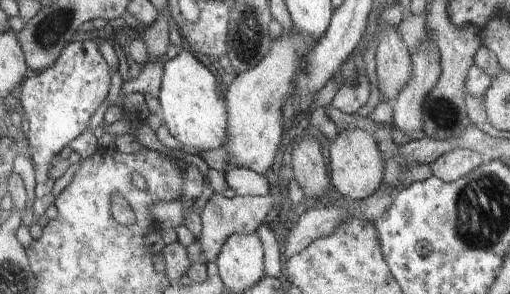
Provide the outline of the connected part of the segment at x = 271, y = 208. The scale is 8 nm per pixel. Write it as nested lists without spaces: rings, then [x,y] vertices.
[[[270,193],[264,196],[233,196],[212,194],[204,210],[201,212],[202,234],[197,238],[202,254],[206,256],[208,262],[216,262],[222,246],[226,240],[234,234],[254,234],[260,225],[268,221],[277,212],[277,206]]]

